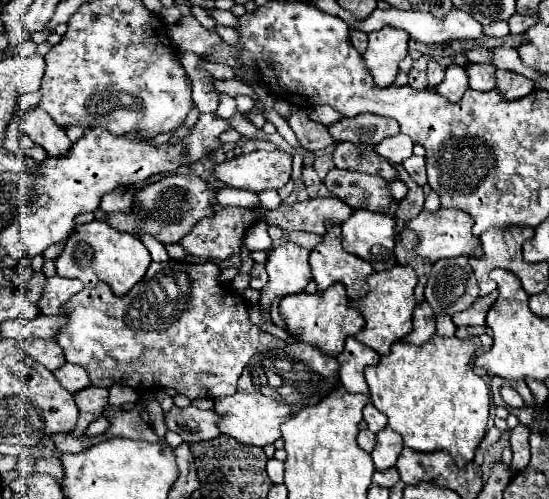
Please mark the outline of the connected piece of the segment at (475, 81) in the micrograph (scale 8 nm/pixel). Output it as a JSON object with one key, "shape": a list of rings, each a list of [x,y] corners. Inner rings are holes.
{"shape":[[[469,64],[467,68],[467,76],[469,76],[469,88],[485,92],[485,90],[493,90],[495,88],[495,66],[487,66],[487,64]]]}

